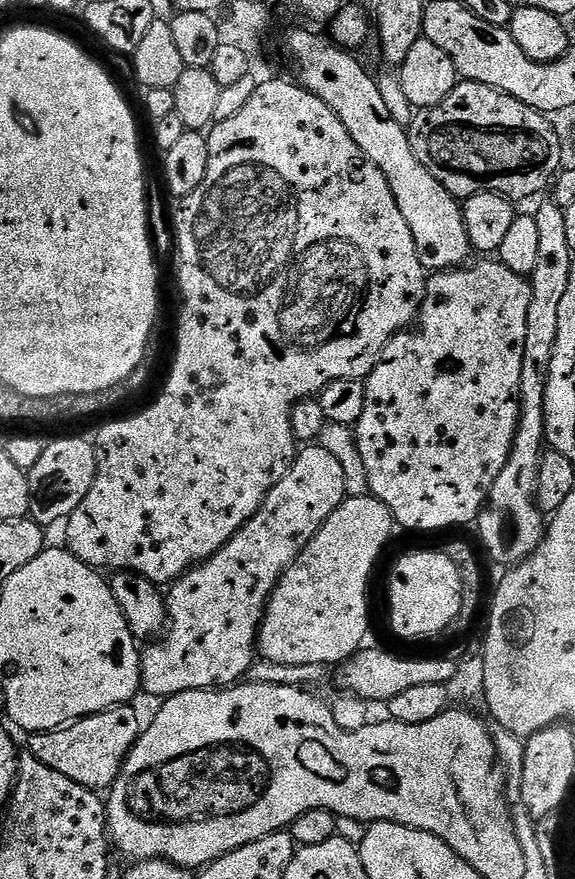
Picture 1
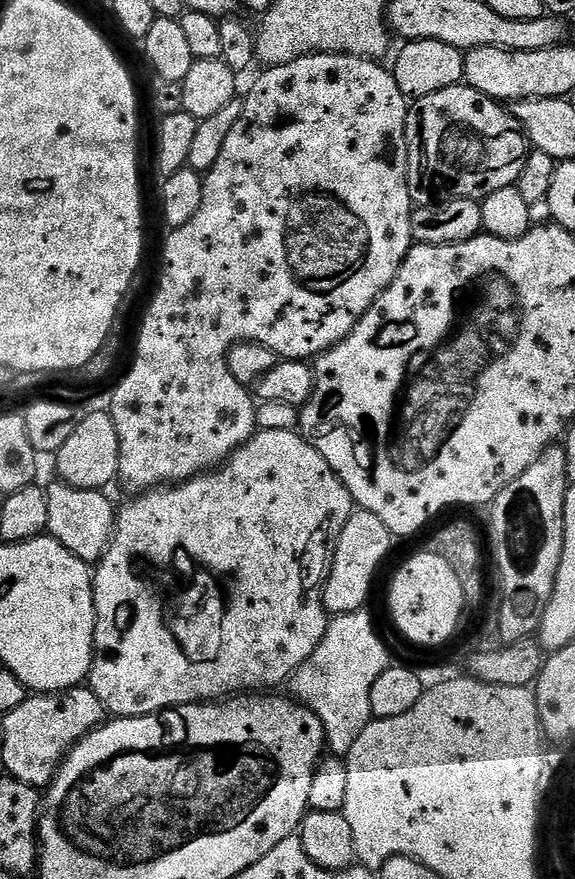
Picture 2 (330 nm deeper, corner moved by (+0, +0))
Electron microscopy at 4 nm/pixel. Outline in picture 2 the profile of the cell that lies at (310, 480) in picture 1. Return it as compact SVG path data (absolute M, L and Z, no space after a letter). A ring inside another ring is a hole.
M260 430L255 436L249 438L236 452L228 457L227 461L220 465L219 468L205 472L202 476L193 476L191 480L185 480L175 486L165 486L150 492L137 495L123 509L119 509L116 517L116 530L108 549L104 551L104 557L95 565L94 575L92 578L92 589L94 590L94 610L96 611L96 625L94 626L94 650L96 653L92 655L92 669L88 672L86 681L87 687L92 689L94 694L98 694L98 698L102 702L105 713L111 714L116 718L127 718L130 716L153 716L156 712L162 712L165 708L177 708L179 704L203 704L205 702L220 702L225 698L235 697L237 694L256 694L261 690L272 690L275 684L287 681L296 675L298 669L302 666L302 662L306 662L306 658L310 658L310 654L314 654L314 650L318 650L318 642L322 642L322 638L328 629L328 621L330 613L324 609L324 601L322 599L322 585L325 583L328 575L328 569L332 563L332 554L336 550L336 543L342 534L342 530L346 526L346 522L352 517L354 511L354 501L352 495L346 490L346 486L334 474L334 470L330 470L330 466L326 462L326 458L322 458L322 454L318 454L316 447L308 440L300 435L299 431L291 432L290 430Z

